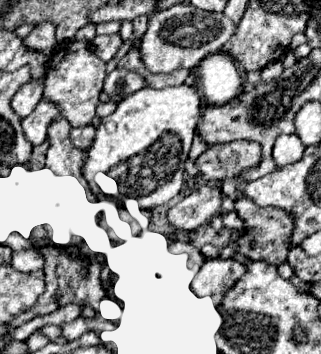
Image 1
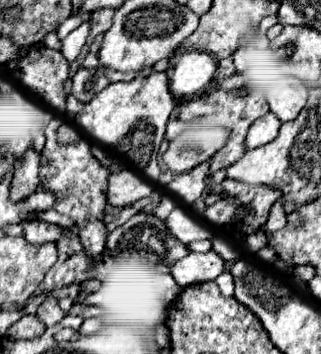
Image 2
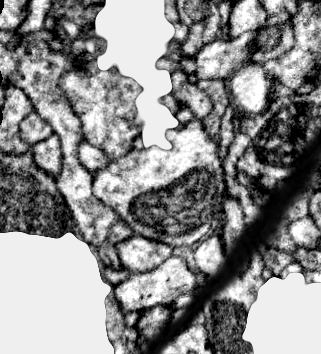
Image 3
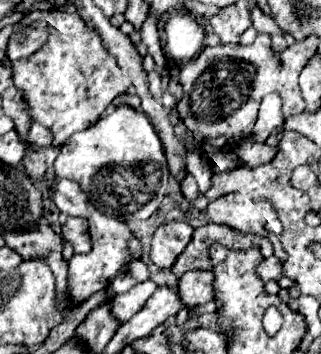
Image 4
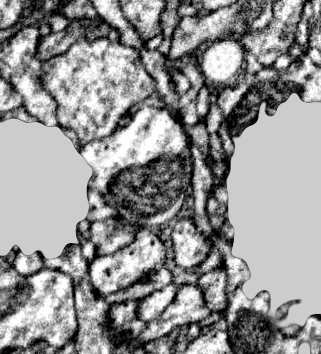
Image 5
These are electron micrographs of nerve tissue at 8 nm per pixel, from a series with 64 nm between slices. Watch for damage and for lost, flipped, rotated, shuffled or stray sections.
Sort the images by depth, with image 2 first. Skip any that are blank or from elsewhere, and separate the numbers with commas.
2, 1, 3, 5, 4

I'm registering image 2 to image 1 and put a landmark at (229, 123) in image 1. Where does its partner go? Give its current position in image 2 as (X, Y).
(202, 112)

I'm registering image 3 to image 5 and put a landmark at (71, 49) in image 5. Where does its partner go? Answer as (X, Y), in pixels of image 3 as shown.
(83, 63)

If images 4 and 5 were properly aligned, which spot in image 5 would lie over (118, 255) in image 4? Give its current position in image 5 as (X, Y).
(136, 261)

